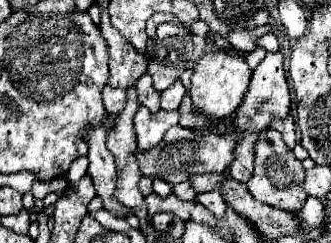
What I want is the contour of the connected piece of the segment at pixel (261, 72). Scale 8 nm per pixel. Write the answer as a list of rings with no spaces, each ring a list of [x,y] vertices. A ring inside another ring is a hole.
[[[268,53],[264,57],[264,61],[252,71],[252,79],[250,79],[250,87],[242,99],[242,107],[238,107],[238,113],[234,113],[234,123],[238,123],[242,131],[242,139],[238,143],[238,161],[234,161],[230,165],[230,173],[232,177],[236,177],[236,181],[246,183],[250,179],[250,171],[254,167],[254,139],[258,137],[258,131],[264,131],[270,127],[270,119],[274,117],[286,117],[290,113],[290,91],[288,91],[288,81],[284,75],[284,67],[282,67],[282,53]]]

